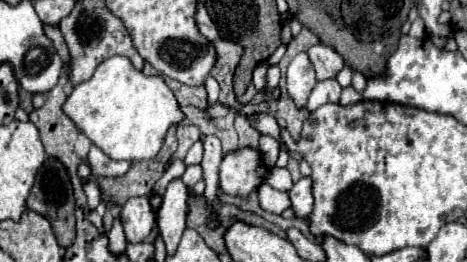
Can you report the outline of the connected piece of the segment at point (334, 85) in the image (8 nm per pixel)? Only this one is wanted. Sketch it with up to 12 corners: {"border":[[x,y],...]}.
{"border":[[336,78],[314,86],[306,108],[338,102],[342,86]]}

